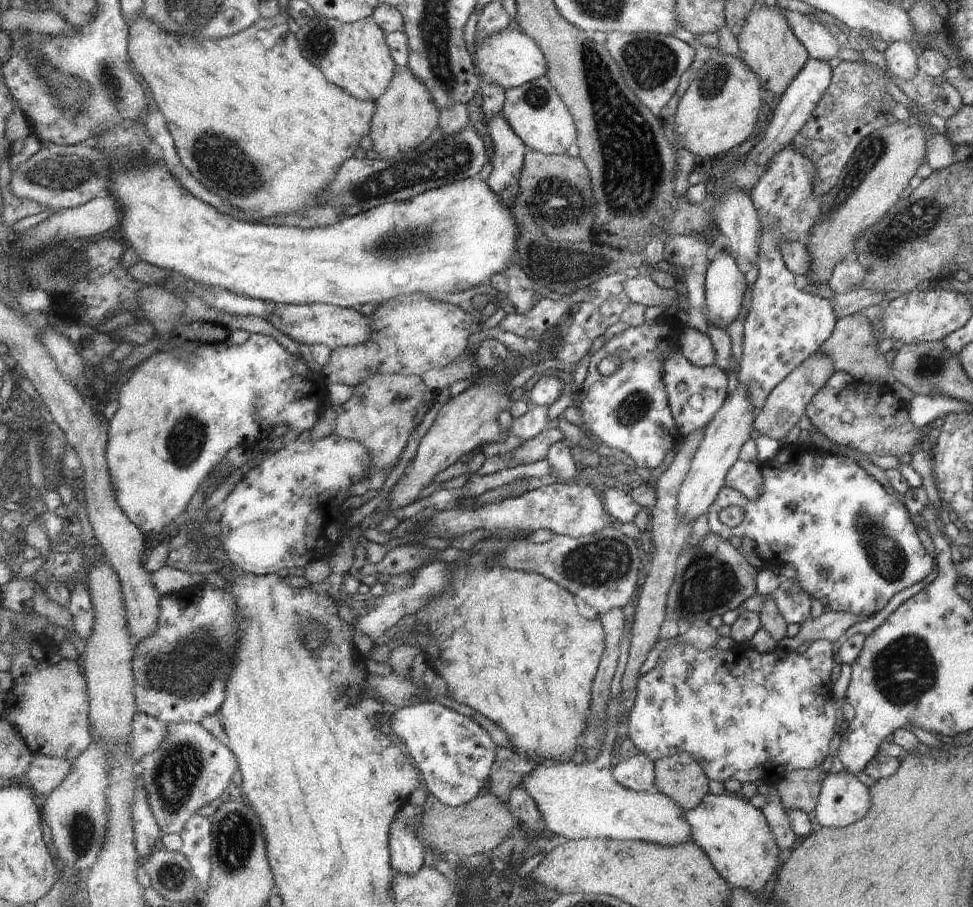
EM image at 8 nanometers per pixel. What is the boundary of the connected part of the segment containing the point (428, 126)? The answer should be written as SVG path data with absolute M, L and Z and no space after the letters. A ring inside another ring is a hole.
M400 66L393 84L384 97L377 100L378 112L373 120L373 156L395 159L408 153L410 149L424 144L441 126L441 113L429 86L415 75L410 67Z

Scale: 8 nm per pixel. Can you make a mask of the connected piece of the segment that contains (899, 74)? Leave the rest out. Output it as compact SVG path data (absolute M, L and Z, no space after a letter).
M896 41L882 52L886 62L886 73L892 74L896 80L916 80L921 76L917 64L919 54L907 41Z

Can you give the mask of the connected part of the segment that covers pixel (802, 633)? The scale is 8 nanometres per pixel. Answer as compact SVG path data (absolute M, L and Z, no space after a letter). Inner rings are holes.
M834 611L824 613L818 618L810 617L805 620L800 626L800 631L797 634L797 638L802 642L815 641L816 639L828 639L831 643L834 640L841 640L842 634L858 624L866 620L864 612L856 614L853 612L837 613Z

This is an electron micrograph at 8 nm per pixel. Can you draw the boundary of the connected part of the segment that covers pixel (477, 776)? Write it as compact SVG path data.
M430 700L399 708L387 718L392 726L392 736L406 742L416 760L425 787L444 804L456 808L467 805L478 798L484 788L490 787L499 745L472 717Z

